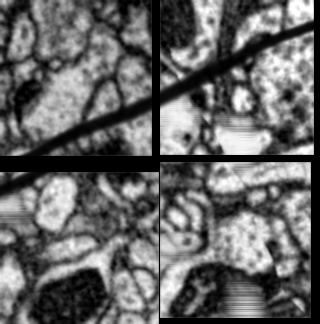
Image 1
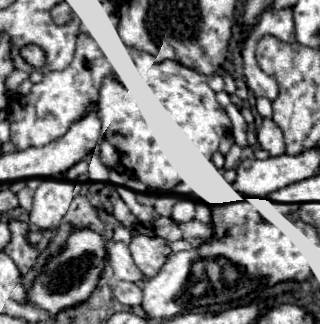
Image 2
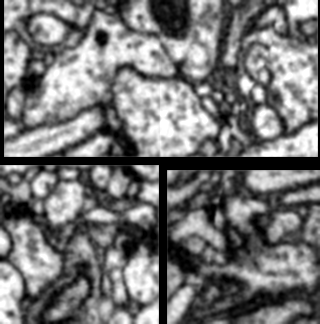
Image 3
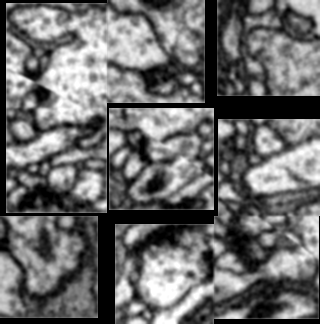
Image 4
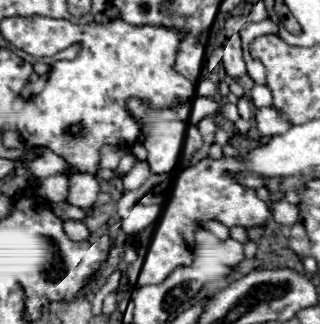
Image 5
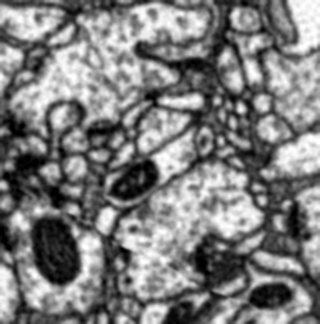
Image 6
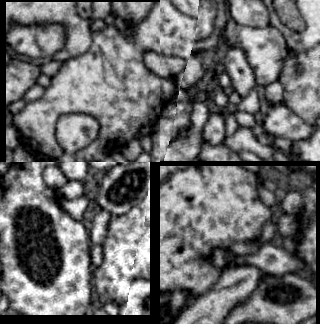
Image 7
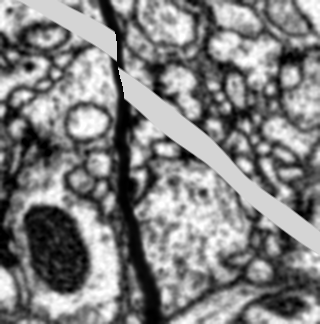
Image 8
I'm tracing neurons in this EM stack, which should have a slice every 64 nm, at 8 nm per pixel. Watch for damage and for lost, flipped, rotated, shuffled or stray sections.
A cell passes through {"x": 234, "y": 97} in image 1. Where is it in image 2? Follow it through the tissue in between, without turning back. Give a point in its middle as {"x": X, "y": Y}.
{"x": 270, "y": 137}

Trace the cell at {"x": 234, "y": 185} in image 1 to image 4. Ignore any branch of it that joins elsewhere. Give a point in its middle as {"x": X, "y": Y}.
{"x": 316, "y": 162}

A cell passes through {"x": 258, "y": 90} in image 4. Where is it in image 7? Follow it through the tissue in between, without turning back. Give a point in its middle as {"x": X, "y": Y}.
{"x": 274, "y": 94}

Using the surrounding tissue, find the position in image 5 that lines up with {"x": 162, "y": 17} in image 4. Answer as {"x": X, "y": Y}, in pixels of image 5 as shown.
{"x": 179, "y": 40}

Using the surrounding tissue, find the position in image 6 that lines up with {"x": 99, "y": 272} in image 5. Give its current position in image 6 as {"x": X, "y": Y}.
{"x": 93, "y": 282}

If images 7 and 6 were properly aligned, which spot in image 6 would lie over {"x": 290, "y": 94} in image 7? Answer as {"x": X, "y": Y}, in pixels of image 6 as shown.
{"x": 281, "y": 101}

